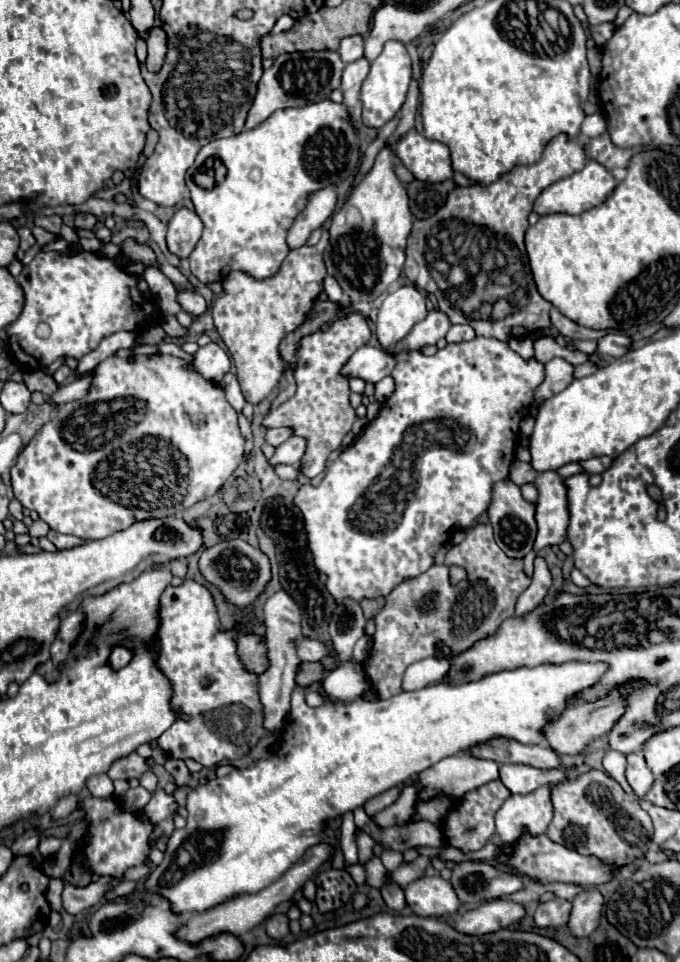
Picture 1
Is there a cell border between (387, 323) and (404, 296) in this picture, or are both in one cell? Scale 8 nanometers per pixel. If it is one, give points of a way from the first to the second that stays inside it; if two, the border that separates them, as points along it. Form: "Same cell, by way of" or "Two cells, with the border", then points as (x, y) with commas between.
Same cell, by way of (397, 308)

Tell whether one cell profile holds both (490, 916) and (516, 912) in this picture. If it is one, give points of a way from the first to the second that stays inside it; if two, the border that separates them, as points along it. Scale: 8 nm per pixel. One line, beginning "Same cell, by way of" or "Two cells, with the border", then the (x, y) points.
Same cell, by way of (499, 911)

